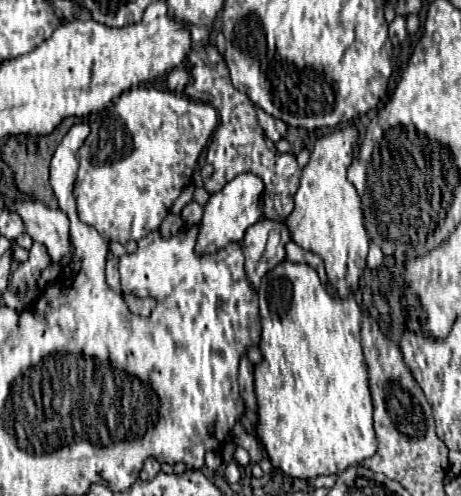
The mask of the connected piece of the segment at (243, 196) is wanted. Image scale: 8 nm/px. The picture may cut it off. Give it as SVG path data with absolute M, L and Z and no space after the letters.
M250 173L234 177L226 187L210 197L204 207L204 217L200 221L196 255L208 255L224 249L232 241L240 241L246 233L246 227L252 227L262 217L262 179Z

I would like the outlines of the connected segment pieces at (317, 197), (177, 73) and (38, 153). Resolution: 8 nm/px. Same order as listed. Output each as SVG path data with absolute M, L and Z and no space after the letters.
M344 127L338 133L326 135L316 141L308 165L302 169L300 187L294 195L294 211L288 215L286 225L292 241L302 249L314 251L322 257L328 283L338 297L348 297L366 267L368 235L362 223L362 203L354 185L346 179L346 169L352 163L352 147L356 143L356 129Z
M178 65L170 69L164 77L164 85L168 87L168 91L174 91L174 93L182 93L188 83L190 83L190 73L186 65Z
M68 117L68 119L64 119L50 135L39 136L32 139L21 136L9 137L1 149L2 160L12 169L14 182L18 190L30 195L36 201L42 201L42 203L48 205L50 209L58 209L58 201L56 201L56 197L54 197L54 193L52 193L52 188L49 184L50 160L56 147L60 144L64 135L66 135L66 131L68 131L74 123L76 123L76 119L74 119L74 117Z

